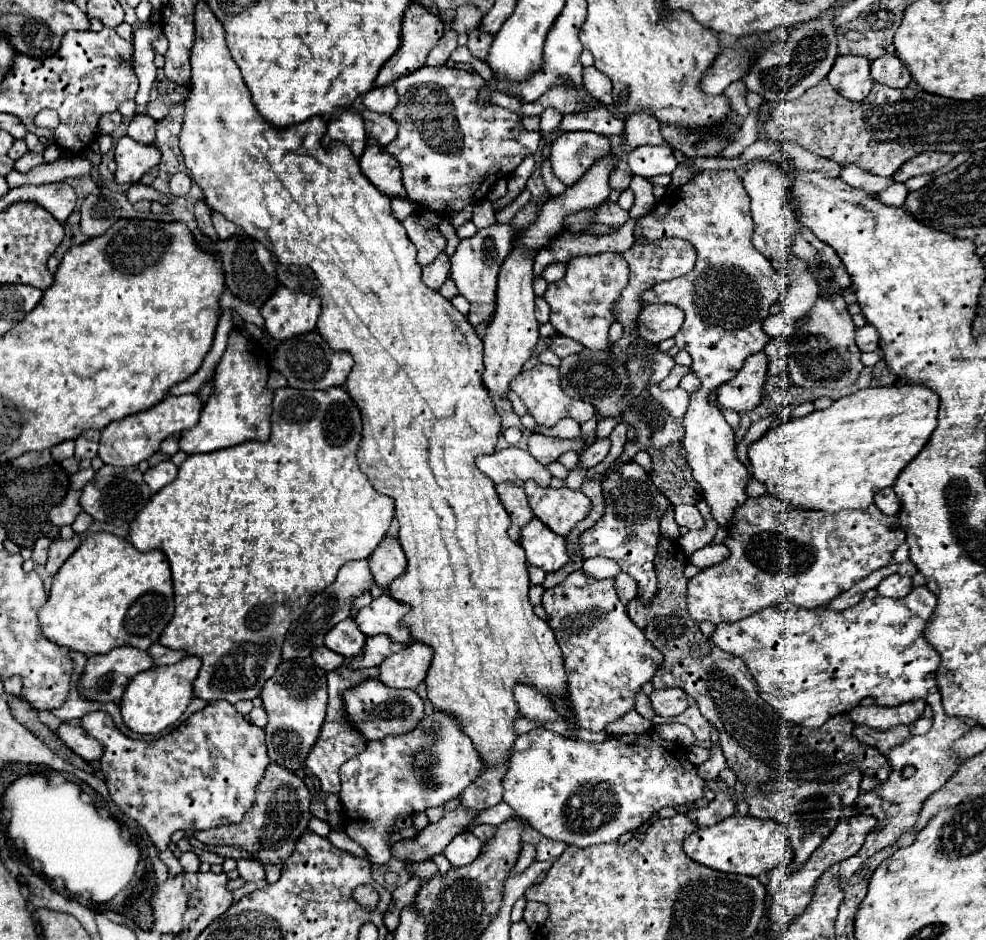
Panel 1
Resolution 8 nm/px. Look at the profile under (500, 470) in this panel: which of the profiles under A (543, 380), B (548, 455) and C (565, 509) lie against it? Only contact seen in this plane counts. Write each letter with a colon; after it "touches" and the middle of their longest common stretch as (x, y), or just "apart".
A: apart
B: touches (536, 459)
C: touches (536, 483)

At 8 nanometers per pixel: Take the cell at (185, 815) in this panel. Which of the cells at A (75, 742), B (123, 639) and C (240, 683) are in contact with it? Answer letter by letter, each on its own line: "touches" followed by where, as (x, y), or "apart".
A: touches (92, 737)
B: apart
C: touches (222, 699)

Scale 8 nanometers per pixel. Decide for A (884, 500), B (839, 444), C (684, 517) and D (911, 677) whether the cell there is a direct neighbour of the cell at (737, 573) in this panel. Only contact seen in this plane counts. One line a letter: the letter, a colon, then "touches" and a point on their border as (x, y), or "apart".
A: touches (882, 511)
B: touches (814, 508)
C: apart
D: touches (772, 606)

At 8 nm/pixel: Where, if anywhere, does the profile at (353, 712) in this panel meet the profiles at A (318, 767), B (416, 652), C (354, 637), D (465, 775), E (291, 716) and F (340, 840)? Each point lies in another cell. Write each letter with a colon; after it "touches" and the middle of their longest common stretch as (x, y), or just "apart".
A: touches (343, 708)
B: touches (393, 687)
C: apart
D: touches (397, 734)
E: apart
F: apart

